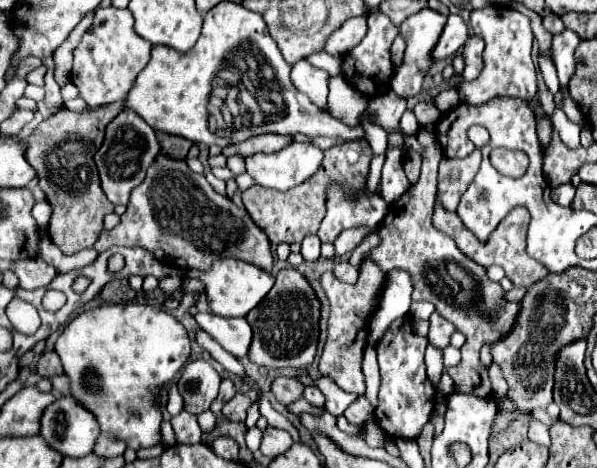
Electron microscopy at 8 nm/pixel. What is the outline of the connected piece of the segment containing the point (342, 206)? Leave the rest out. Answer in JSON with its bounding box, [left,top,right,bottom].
[317,185,389,243]

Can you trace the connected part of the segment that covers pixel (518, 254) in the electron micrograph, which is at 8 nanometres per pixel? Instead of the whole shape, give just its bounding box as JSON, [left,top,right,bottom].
[433,205,549,287]

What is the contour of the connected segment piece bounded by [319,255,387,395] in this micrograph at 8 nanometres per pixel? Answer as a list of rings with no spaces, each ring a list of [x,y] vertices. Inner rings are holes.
[[[365,255],[359,265],[359,279],[355,285],[333,281],[329,273],[321,277],[321,285],[327,291],[327,297],[331,301],[331,315],[329,315],[327,343],[319,361],[319,373],[323,377],[333,379],[343,391],[353,391],[357,395],[365,393],[361,361],[363,361],[363,351],[369,337],[371,317],[379,307],[379,299],[383,295],[385,283],[387,283],[387,275],[379,269],[379,265],[375,265],[375,261],[369,259],[369,255]]]

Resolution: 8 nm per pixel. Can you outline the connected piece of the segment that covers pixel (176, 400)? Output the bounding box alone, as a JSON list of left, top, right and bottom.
[167,385,183,415]

